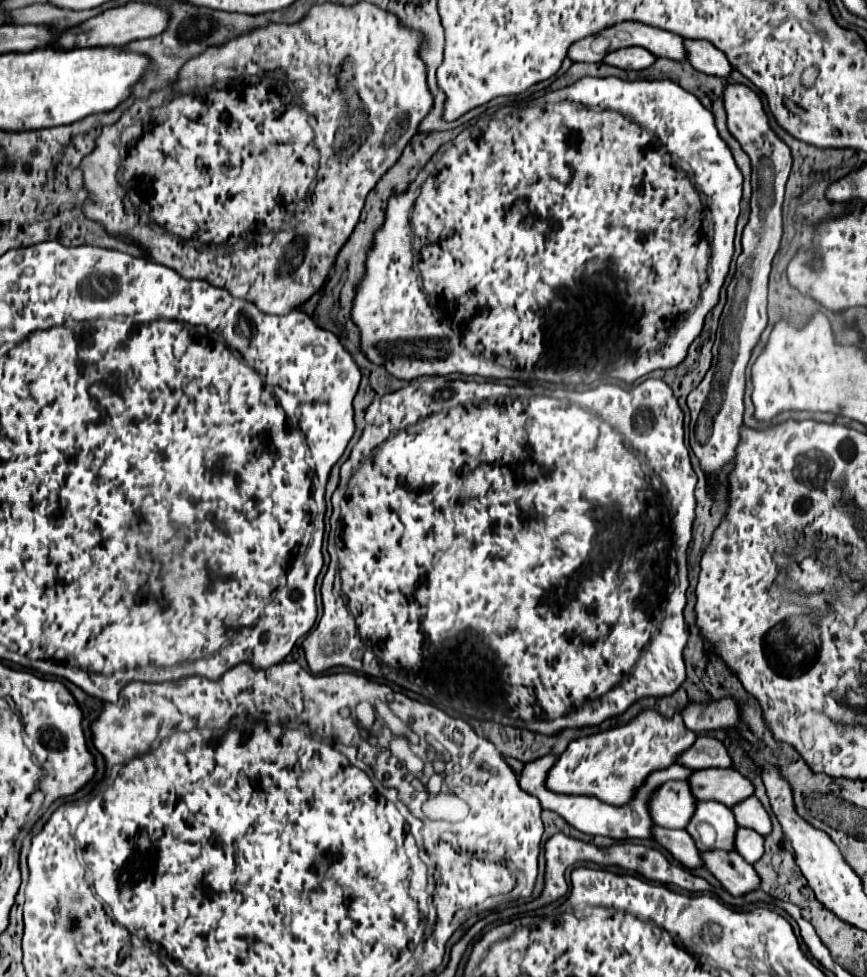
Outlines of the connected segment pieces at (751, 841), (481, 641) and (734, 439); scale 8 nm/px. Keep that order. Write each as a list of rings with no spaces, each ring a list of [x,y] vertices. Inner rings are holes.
[[[737,828],[737,854],[745,858],[745,862],[753,864],[763,856],[763,836],[749,828]]]
[[[433,376],[433,378],[419,378],[415,380],[413,384],[397,390],[397,392],[391,392],[391,394],[385,394],[377,400],[373,400],[373,404],[367,408],[365,412],[365,422],[367,426],[363,428],[363,434],[359,438],[359,442],[353,446],[351,450],[351,456],[349,460],[341,466],[340,469],[340,482],[335,490],[337,496],[337,502],[340,503],[341,499],[341,518],[343,518],[343,546],[339,548],[339,578],[343,582],[343,588],[345,588],[345,594],[347,598],[351,598],[351,602],[347,604],[345,598],[341,598],[341,592],[335,592],[335,580],[337,580],[337,558],[333,558],[333,562],[329,562],[328,570],[323,578],[321,584],[321,596],[323,603],[323,615],[317,624],[317,628],[309,632],[307,638],[303,640],[303,650],[305,650],[305,658],[307,658],[307,664],[311,668],[313,674],[319,674],[319,672],[325,672],[333,666],[347,666],[355,672],[361,672],[365,676],[375,676],[375,678],[385,678],[387,680],[387,674],[389,674],[389,682],[395,682],[397,686],[403,686],[405,690],[411,690],[419,696],[423,696],[425,700],[429,700],[431,704],[437,704],[437,706],[447,706],[447,708],[453,708],[455,712],[459,714],[467,714],[467,716],[473,716],[473,718],[483,718],[483,720],[493,720],[493,722],[499,722],[499,724],[509,724],[509,726],[525,726],[525,722],[541,722],[541,720],[557,720],[563,716],[563,728],[585,728],[585,726],[597,726],[601,724],[603,720],[607,718],[613,718],[613,716],[619,716],[623,714],[633,702],[641,700],[641,698],[661,698],[661,696],[669,696],[673,694],[685,680],[685,662],[683,662],[683,648],[687,644],[687,630],[685,630],[685,620],[683,620],[683,608],[685,608],[687,598],[686,592],[689,587],[688,580],[688,567],[687,567],[687,550],[689,547],[689,540],[692,538],[693,518],[695,518],[695,496],[693,496],[693,490],[695,490],[695,482],[697,482],[697,476],[691,468],[691,460],[689,460],[689,450],[685,446],[685,440],[683,440],[683,412],[677,404],[677,398],[673,396],[671,388],[663,382],[663,380],[655,380],[655,378],[649,378],[641,384],[625,384],[623,380],[619,378],[609,378],[609,376],[599,376],[599,380],[595,380],[593,384],[581,384],[580,391],[574,390],[575,387],[570,388],[569,385],[551,385],[543,386],[539,383],[523,383],[516,386],[508,386],[503,382],[465,382],[465,380],[445,380],[441,376]],[[571,402],[577,402],[581,406],[587,406],[589,410],[597,412],[589,412],[585,414],[585,410],[577,404],[571,404]],[[589,504],[591,504],[591,516],[593,516],[593,522],[595,522],[595,538],[593,538],[593,544],[591,544],[591,552],[589,552]],[[655,545],[662,545],[662,551],[665,546],[671,552],[667,554],[667,558],[663,560],[657,560],[660,556],[661,549],[657,550]],[[641,572],[669,572],[669,582],[667,582],[667,574],[665,578],[659,578],[657,574],[643,574]],[[335,630],[347,630],[347,640],[343,638],[343,646],[335,648],[331,654],[329,652],[323,652],[323,644],[329,642],[329,636],[335,632]],[[457,700],[463,700],[465,704],[477,704],[477,706],[457,706]]]
[[[727,84],[723,90],[725,98],[725,112],[727,112],[727,128],[733,134],[733,138],[741,144],[741,148],[749,154],[753,174],[751,174],[751,216],[743,230],[743,252],[737,258],[737,272],[727,288],[727,304],[721,314],[721,322],[717,328],[717,336],[713,342],[713,362],[707,370],[701,384],[687,396],[687,406],[691,410],[691,424],[689,424],[689,446],[695,452],[695,456],[701,462],[701,468],[711,478],[715,472],[733,460],[735,448],[739,444],[739,426],[743,424],[743,392],[745,392],[745,368],[751,358],[753,348],[757,346],[761,332],[767,326],[767,280],[771,272],[771,260],[779,248],[781,240],[781,204],[785,194],[785,182],[791,172],[791,150],[785,142],[781,142],[775,132],[769,128],[767,114],[763,112],[759,96],[745,84]]]

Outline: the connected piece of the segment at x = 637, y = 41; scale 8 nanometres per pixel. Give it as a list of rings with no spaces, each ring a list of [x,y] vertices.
[[[621,22],[617,26],[605,28],[601,30],[601,34],[593,34],[589,38],[583,38],[581,42],[575,42],[569,48],[569,58],[573,62],[601,62],[605,58],[605,54],[619,50],[619,48],[627,48],[627,46],[641,46],[647,48],[653,56],[661,56],[661,58],[671,58],[671,60],[685,60],[685,48],[683,48],[683,38],[661,30],[661,28],[653,28],[653,26],[645,26],[643,22]]]

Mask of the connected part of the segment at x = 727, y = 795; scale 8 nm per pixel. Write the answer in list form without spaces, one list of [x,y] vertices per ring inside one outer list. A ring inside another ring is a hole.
[[[733,768],[695,770],[687,782],[697,800],[717,800],[729,808],[753,794],[753,784]]]

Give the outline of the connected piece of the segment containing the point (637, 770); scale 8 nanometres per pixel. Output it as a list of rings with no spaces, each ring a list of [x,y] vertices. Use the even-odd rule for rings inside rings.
[[[645,710],[621,728],[615,727],[607,732],[573,740],[551,768],[547,788],[559,794],[595,796],[607,804],[629,802],[635,788],[641,786],[653,770],[671,766],[675,758],[695,742],[695,738],[697,734],[683,724],[681,714],[663,718],[653,710]]]

